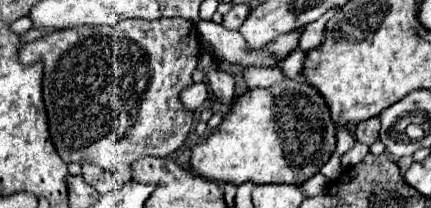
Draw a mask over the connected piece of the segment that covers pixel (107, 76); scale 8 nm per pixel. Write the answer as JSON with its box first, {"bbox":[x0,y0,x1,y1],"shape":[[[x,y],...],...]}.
{"bbox":[20,17,200,182],"shape":[[[180,17],[160,18],[156,20],[145,20],[141,18],[127,19],[120,24],[114,26],[76,26],[76,28],[68,28],[68,30],[60,30],[48,36],[42,36],[34,42],[28,42],[20,48],[20,62],[22,64],[32,64],[38,58],[42,58],[44,62],[44,104],[48,110],[48,124],[50,124],[50,136],[52,142],[58,150],[58,154],[62,156],[64,162],[78,162],[78,164],[96,164],[108,172],[118,172],[122,182],[128,182],[132,178],[132,164],[142,158],[142,156],[168,156],[174,150],[178,150],[190,128],[192,128],[192,120],[194,120],[194,112],[188,110],[182,100],[180,100],[180,92],[188,86],[192,86],[192,72],[198,66],[198,54],[200,54],[200,40],[196,34],[196,26],[194,22],[185,20]]]}

